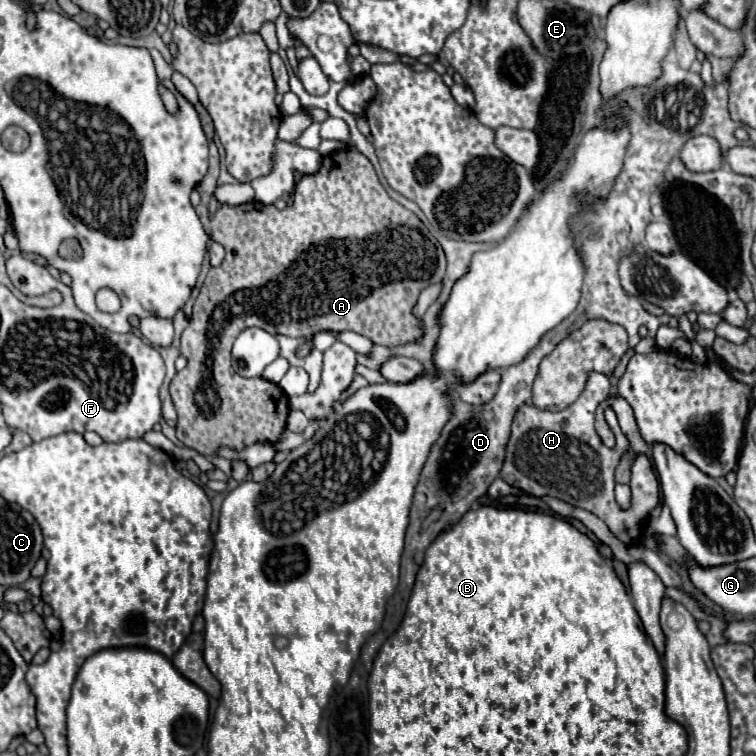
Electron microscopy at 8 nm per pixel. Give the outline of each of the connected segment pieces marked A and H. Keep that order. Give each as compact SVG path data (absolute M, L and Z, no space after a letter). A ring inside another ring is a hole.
M354 149L342 151L342 153L332 153L328 157L322 159L322 167L316 175L308 175L304 179L300 179L296 183L296 191L294 191L294 203L286 209L276 209L274 205L262 205L256 201L244 203L244 205L222 205L216 215L210 219L208 217L208 225L204 225L206 233L216 241L222 243L226 249L226 259L220 267L210 269L210 273L206 275L206 281L200 289L200 295L194 303L194 311L190 317L190 325L186 327L186 331L182 333L182 343L180 343L180 351L182 355L188 359L188 365L176 373L176 377L170 383L170 395L174 399L174 407L178 413L178 427L176 427L176 435L178 439L186 445L186 447L196 447L196 451L200 451L206 457L216 457L220 447L230 447L236 451L242 451L248 445L254 443L278 443L278 439L282 437L284 429L286 429L286 421L290 415L290 405L288 405L288 397L286 393L272 381L258 377L258 379L246 379L240 377L232 371L230 365L230 349L234 339L238 337L238 333L246 327L260 327L272 335L288 335L288 337L312 337L318 331L334 331L334 333L342 333L342 331L356 331L362 335L368 335L374 343L384 345L384 347L398 347L398 345L408 345L408 343L416 343L422 335L424 335L424 327L422 321L414 315L414 305L418 301L418 295L424 287L438 283L444 279L444 271L446 271L446 255L444 249L440 247L440 243L434 239L434 235L424 227L424 223L408 209L404 209L400 203L396 203L394 199L388 197L388 193L384 191L384 187L378 181L378 175L372 167L372 163L360 155ZM224 299L228 299L228 327L218 327L218 329L208 329L210 327L210 319L212 313L216 309L216 305L220 305Z
M592 371L588 373L588 381L580 397L558 413L540 411L534 405L522 405L512 423L512 437L506 447L506 459L500 477L536 497L556 497L572 507L586 509L600 517L614 537L618 537L628 547L642 545L642 523L652 513L654 507L660 505L660 485L654 475L650 459L642 453L636 453L632 463L632 501L630 507L622 509L614 497L614 469L618 467L624 453L632 451L626 435L620 431L616 413L606 409L606 421L616 437L616 447L608 449L602 445L602 439L594 427L596 407L610 395L610 381L604 373Z

